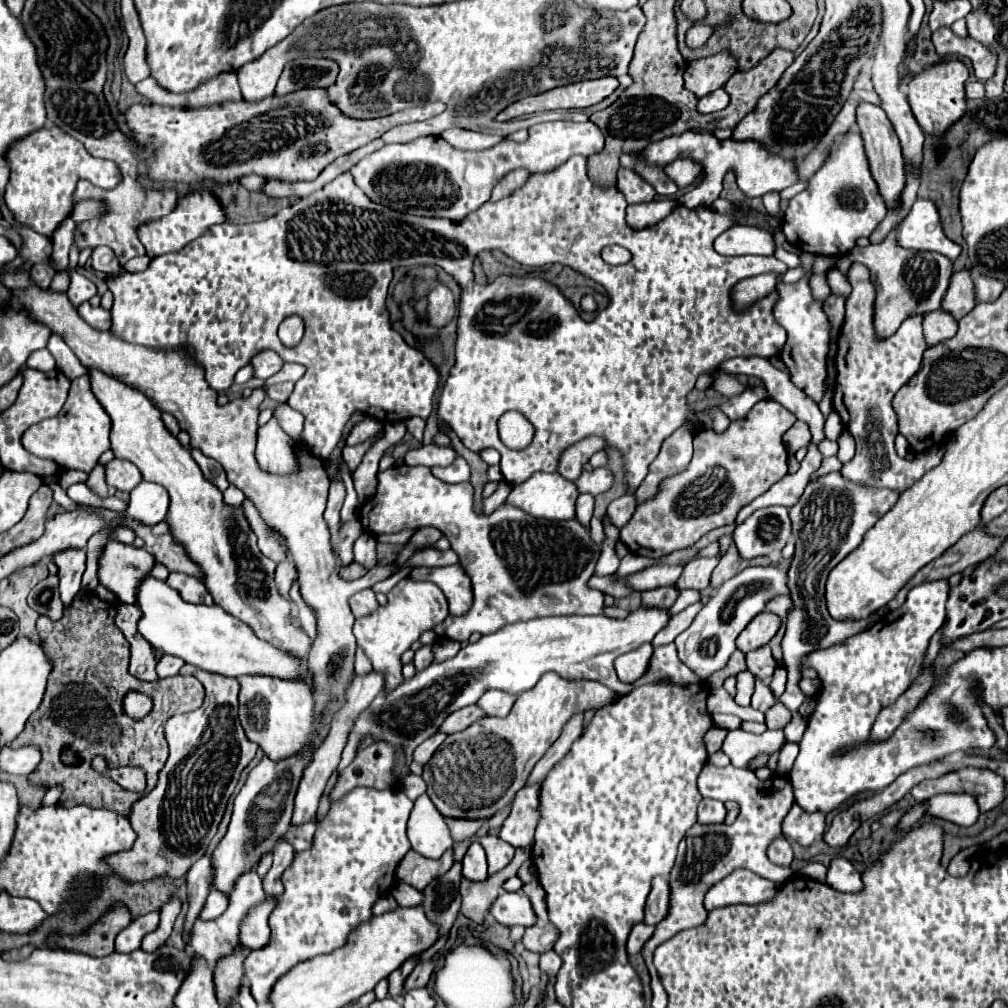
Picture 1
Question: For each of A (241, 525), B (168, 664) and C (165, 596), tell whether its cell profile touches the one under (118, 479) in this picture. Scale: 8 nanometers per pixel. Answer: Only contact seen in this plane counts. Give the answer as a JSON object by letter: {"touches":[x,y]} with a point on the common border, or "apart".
{"A":{"touches":[133,463]},"B":"apart","C":"apart"}

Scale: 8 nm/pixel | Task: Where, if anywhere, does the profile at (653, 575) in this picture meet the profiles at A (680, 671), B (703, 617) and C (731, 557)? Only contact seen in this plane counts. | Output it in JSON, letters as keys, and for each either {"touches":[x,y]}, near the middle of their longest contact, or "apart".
{"A":"apart","B":"apart","C":"apart"}

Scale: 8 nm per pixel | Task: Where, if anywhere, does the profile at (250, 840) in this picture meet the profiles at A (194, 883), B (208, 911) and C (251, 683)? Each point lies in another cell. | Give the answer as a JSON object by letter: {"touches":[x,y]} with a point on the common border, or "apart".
{"A":{"touches":[211,874]},"B":{"touches":[221,892]},"C":{"touches":[288,757]}}

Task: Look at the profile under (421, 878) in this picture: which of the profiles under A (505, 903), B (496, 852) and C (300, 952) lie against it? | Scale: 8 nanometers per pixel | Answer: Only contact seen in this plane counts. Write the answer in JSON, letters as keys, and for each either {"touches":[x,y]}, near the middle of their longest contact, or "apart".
{"A":"apart","B":"apart","C":{"touches":[398,864]}}

